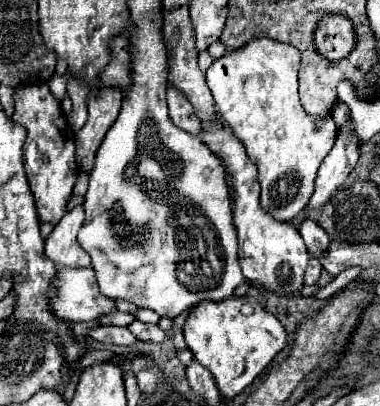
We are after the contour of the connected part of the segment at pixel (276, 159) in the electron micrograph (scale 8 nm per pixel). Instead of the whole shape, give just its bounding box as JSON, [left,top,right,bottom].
[207,38,337,222]

